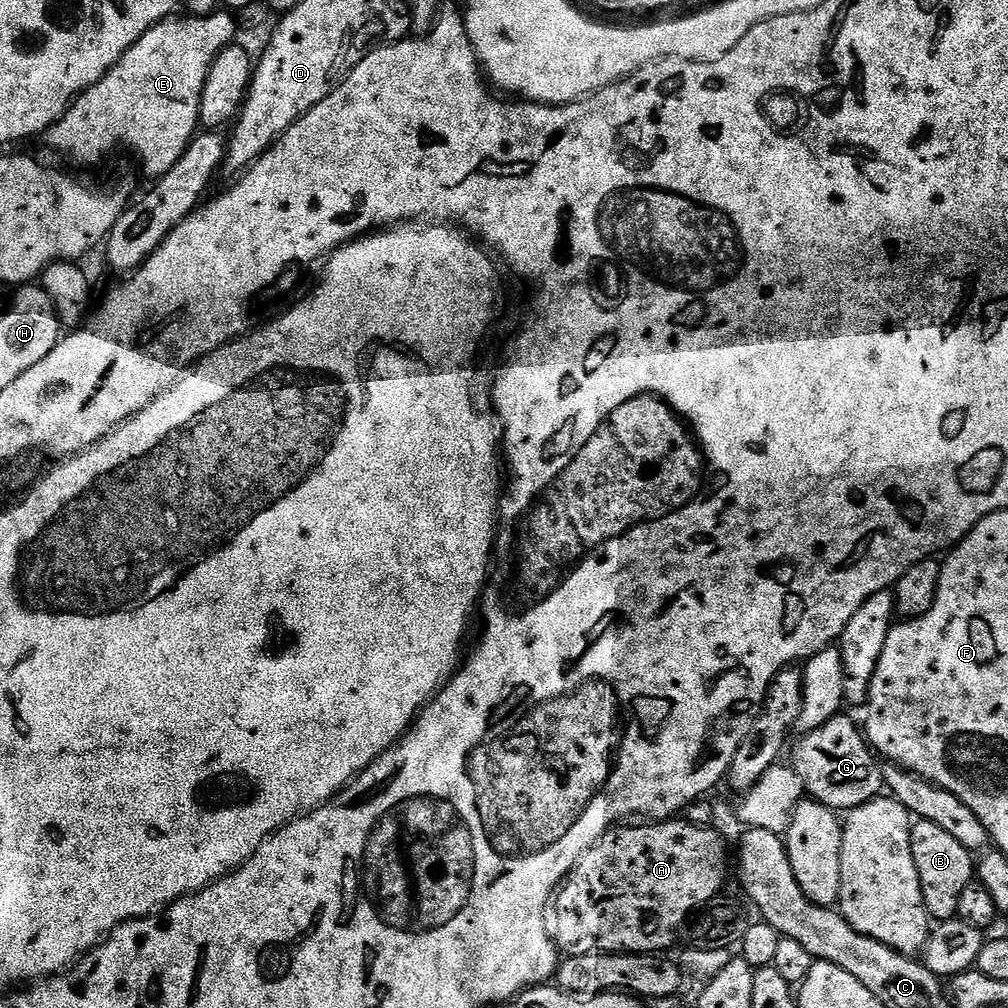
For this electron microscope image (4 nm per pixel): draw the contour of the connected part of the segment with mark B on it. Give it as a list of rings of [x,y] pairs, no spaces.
[[[916,820],[913,823],[910,846],[914,854],[914,866],[918,866],[918,882],[929,917],[936,922],[953,919],[958,910],[958,902],[962,899],[962,890],[966,890],[966,886],[970,886],[974,882],[973,853],[968,852],[966,846],[962,846],[962,842],[956,841],[951,834],[946,834],[946,830],[942,830],[942,826],[934,826],[934,822],[925,820]]]

